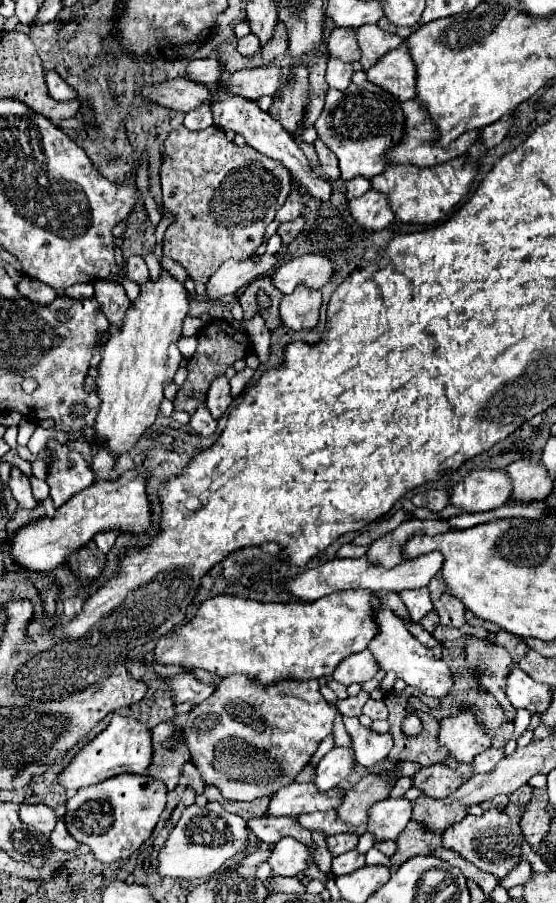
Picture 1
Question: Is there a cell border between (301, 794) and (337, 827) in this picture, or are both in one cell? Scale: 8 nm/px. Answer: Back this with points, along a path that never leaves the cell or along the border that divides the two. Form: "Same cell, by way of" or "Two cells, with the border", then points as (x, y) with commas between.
Two cells, with the border (295, 818), (295, 816), (301, 814), (310, 814), (335, 810)

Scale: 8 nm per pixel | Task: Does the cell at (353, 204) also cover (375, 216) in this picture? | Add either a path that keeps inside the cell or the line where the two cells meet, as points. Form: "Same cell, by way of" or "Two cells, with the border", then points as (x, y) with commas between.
Same cell, by way of (362, 218)

